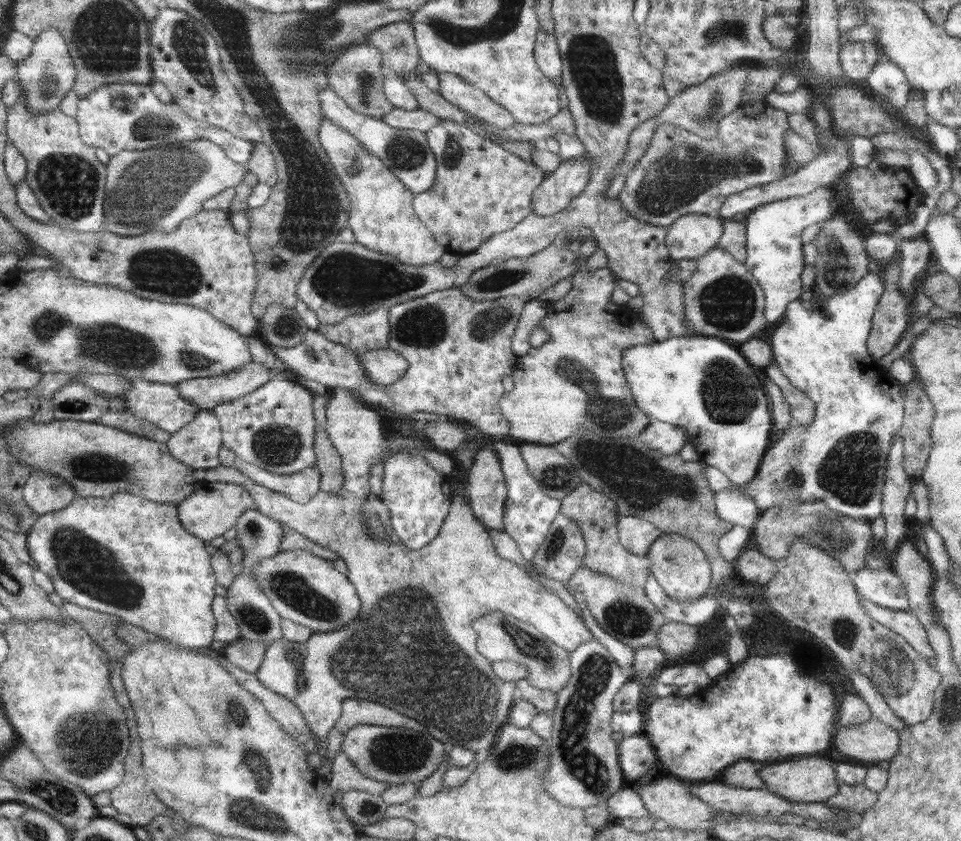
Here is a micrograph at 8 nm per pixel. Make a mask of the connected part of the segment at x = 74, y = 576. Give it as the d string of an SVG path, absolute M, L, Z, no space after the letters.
M128 493L110 498L77 495L66 508L39 515L27 534L32 560L52 579L55 592L64 601L118 616L168 643L189 648L216 647L216 619L211 606L217 582L205 543L181 525L176 504L152 502Z

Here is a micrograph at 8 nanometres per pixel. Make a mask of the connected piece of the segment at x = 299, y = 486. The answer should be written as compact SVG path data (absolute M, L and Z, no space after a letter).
M236 460L234 465L242 474L246 474L260 486L284 494L300 504L306 504L321 490L320 472L315 464L295 474L273 474L260 466L241 460Z

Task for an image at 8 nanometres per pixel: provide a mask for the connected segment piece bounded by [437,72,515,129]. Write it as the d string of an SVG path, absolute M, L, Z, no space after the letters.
M439 72L437 75L440 80L438 91L450 104L501 129L510 128L515 123L513 116L505 108L490 100L476 86L464 82L456 74Z

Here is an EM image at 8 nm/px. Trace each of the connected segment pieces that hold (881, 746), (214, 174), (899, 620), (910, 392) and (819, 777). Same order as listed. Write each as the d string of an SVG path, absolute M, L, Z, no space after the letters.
M873 715L868 721L858 724L836 724L832 739L832 746L837 751L864 762L878 763L882 760L890 761L897 755L900 746L900 734L896 733L892 726L877 720Z
M200 138L186 142L166 143L146 150L120 151L110 157L106 172L104 229L119 236L141 236L152 232L175 232L182 221L201 212L203 205L210 198L242 183L244 174L249 170L247 165L232 161L220 145Z
M860 598L860 603L862 603L862 607L866 609L866 613L870 617L904 637L906 642L923 657L935 658L926 629L909 610L901 611L884 608L865 598Z
M916 377L908 384L902 384L901 386L906 389L906 396L904 396L904 422L902 422L899 430L900 438L904 442L903 472L909 478L922 477L932 446L931 428L935 414L934 407L925 390L920 388L920 382L916 380Z
M808 755L782 763L767 764L758 773L760 773L760 777L766 783L765 788L771 793L784 797L784 799L788 799L791 802L823 803L828 798L838 794L840 782L836 776L834 764L835 762L831 759Z

